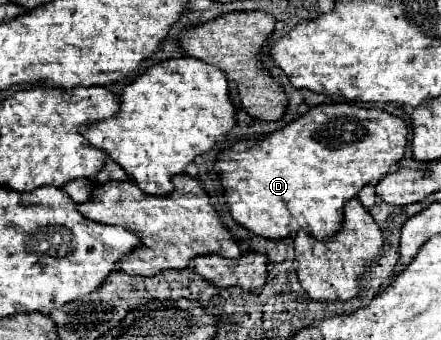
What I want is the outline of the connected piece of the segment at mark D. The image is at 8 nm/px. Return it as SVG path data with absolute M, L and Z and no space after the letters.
M333 103L333 105L317 105L317 107L311 107L305 115L297 117L293 123L285 125L283 129L277 129L273 133L267 133L267 135L261 135L261 137L247 137L247 139L241 139L237 141L235 145L227 147L225 151L221 151L217 155L217 161L215 161L215 173L221 177L221 183L223 183L223 191L227 195L227 205L229 205L229 211L231 211L231 217L235 219L235 223L239 223L241 227L249 229L251 233L259 235L259 237L265 237L265 239L285 239L289 237L291 233L299 231L299 229L305 229L311 237L315 239L329 239L333 237L333 233L337 233L341 229L341 221L343 221L343 203L353 199L357 195L357 191L361 191L365 185L369 185L371 179L379 179L383 175L387 175L391 171L391 167L403 157L405 153L405 143L407 143L407 127L405 127L405 121L399 119L399 117L393 117L381 109L363 109L363 107L357 107L357 105L349 105L349 103Z

